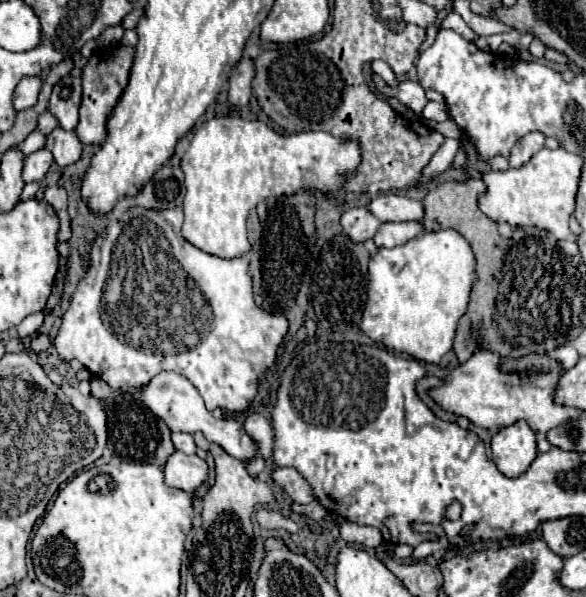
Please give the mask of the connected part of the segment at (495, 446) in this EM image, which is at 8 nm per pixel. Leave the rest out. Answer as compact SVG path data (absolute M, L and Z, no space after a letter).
M524 420L500 428L492 438L492 460L508 478L520 476L532 464L536 454L536 434Z

